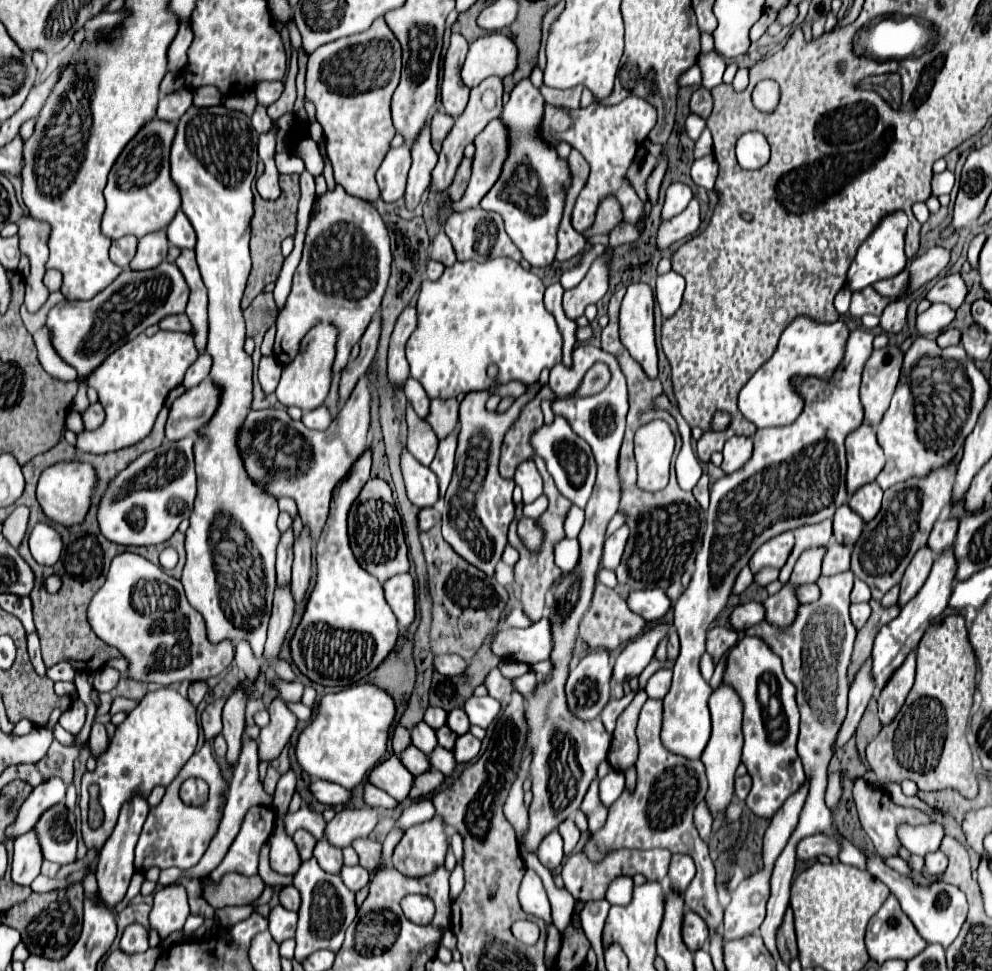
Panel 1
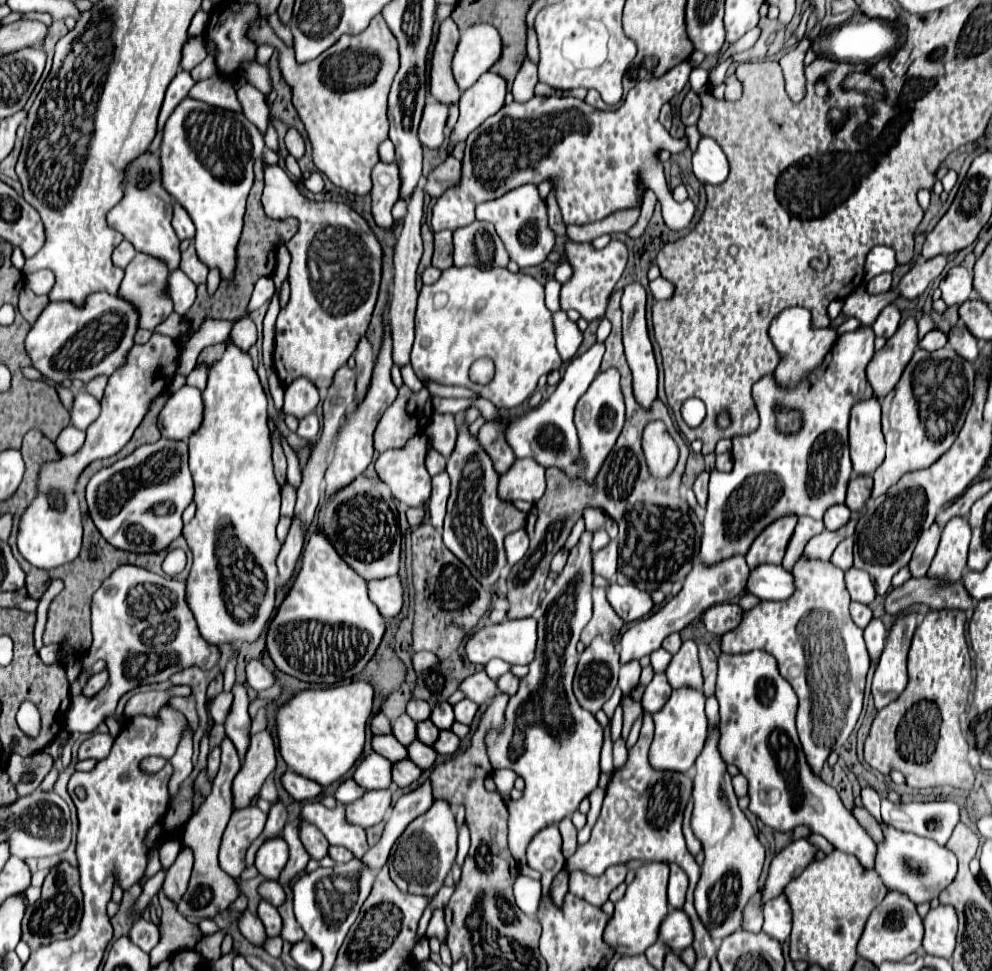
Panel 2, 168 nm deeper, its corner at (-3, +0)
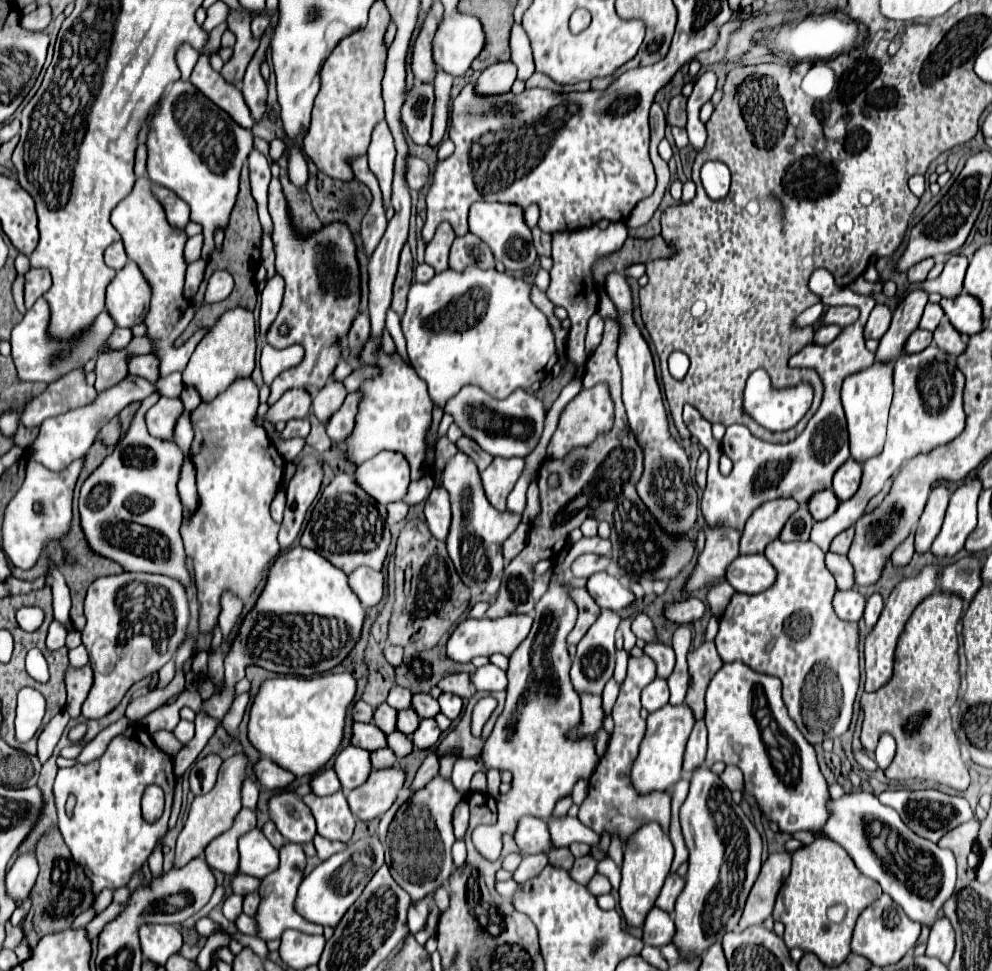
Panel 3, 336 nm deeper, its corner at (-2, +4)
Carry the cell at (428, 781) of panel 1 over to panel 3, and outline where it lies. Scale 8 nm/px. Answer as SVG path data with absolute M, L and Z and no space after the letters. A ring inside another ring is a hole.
M382 748L382 750L376 750L370 754L372 758L372 766L374 768L394 768L398 764L396 756L392 754L390 748Z

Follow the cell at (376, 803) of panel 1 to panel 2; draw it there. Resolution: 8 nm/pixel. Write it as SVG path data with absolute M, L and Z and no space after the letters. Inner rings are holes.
M345 778L345 780L337 786L333 798L335 798L337 802L341 802L341 804L349 804L349 802L355 802L357 798L361 798L363 794L365 794L365 790L363 790L361 786L357 786L357 784L353 782L353 778Z

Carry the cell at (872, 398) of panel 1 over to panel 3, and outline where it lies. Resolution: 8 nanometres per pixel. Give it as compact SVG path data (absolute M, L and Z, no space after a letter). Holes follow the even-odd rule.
M924 290L908 292L908 296L902 300L902 304L894 310L892 324L880 340L880 346L876 350L878 362L888 364L904 354L906 340L918 328L926 304L928 304L928 294Z

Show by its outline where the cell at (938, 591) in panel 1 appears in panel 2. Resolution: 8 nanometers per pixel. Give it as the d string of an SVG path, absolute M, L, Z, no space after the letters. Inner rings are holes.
M957 516L947 522L941 534L939 550L931 562L929 576L941 578L945 582L961 580L961 572L967 566L967 548L971 540L971 526L967 518Z

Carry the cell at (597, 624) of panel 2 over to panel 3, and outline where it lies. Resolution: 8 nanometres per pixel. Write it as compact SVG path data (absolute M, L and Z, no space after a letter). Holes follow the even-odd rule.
M574 588L572 590L572 598L576 598L578 604L578 622L574 626L574 630L568 636L568 644L578 644L582 640L582 636L588 632L588 628L596 622L596 618L600 616L600 606L594 602L594 598L588 594L586 588Z

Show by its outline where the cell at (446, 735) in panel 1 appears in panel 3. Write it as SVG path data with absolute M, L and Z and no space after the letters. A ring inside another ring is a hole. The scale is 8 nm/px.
M400 710L398 712L398 730L406 736L412 736L420 726L420 716L414 710Z

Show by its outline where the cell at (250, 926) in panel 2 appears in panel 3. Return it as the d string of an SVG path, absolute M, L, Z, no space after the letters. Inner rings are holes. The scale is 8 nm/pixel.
M230 894L224 900L224 916L230 922L236 922L236 918L242 914L242 902L244 902L244 896L240 896L240 894Z

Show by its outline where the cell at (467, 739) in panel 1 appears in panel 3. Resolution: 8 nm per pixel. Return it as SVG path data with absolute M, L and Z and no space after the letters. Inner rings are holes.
M428 718L428 720L422 720L422 722L420 722L416 734L412 734L410 738L412 738L412 742L414 742L416 748L428 750L428 748L432 748L432 746L438 744L440 736L442 736L442 730L438 728L436 720L430 720L430 718Z

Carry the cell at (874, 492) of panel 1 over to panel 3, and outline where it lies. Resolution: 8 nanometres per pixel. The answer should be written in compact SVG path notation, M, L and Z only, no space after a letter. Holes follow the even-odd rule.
M848 460L840 470L836 472L836 478L832 480L832 490L838 496L838 500L848 500L852 494L856 494L862 478L862 466L856 460Z

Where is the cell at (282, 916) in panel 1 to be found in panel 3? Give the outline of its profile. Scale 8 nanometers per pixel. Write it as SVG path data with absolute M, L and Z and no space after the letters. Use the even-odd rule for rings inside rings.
M256 892L256 894L248 894L248 896L244 898L244 914L256 916L258 906L260 906L260 894L258 894L258 892Z

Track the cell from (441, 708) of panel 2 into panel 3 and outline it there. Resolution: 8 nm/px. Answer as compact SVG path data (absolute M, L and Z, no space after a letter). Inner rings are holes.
M414 694L412 708L418 712L420 718L434 718L436 714L440 714L440 704L430 694Z

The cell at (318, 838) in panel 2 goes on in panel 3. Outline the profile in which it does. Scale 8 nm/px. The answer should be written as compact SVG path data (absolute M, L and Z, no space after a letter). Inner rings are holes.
M294 792L272 796L268 814L280 834L290 842L306 844L312 842L312 838L316 836L316 822L312 818L312 812Z

